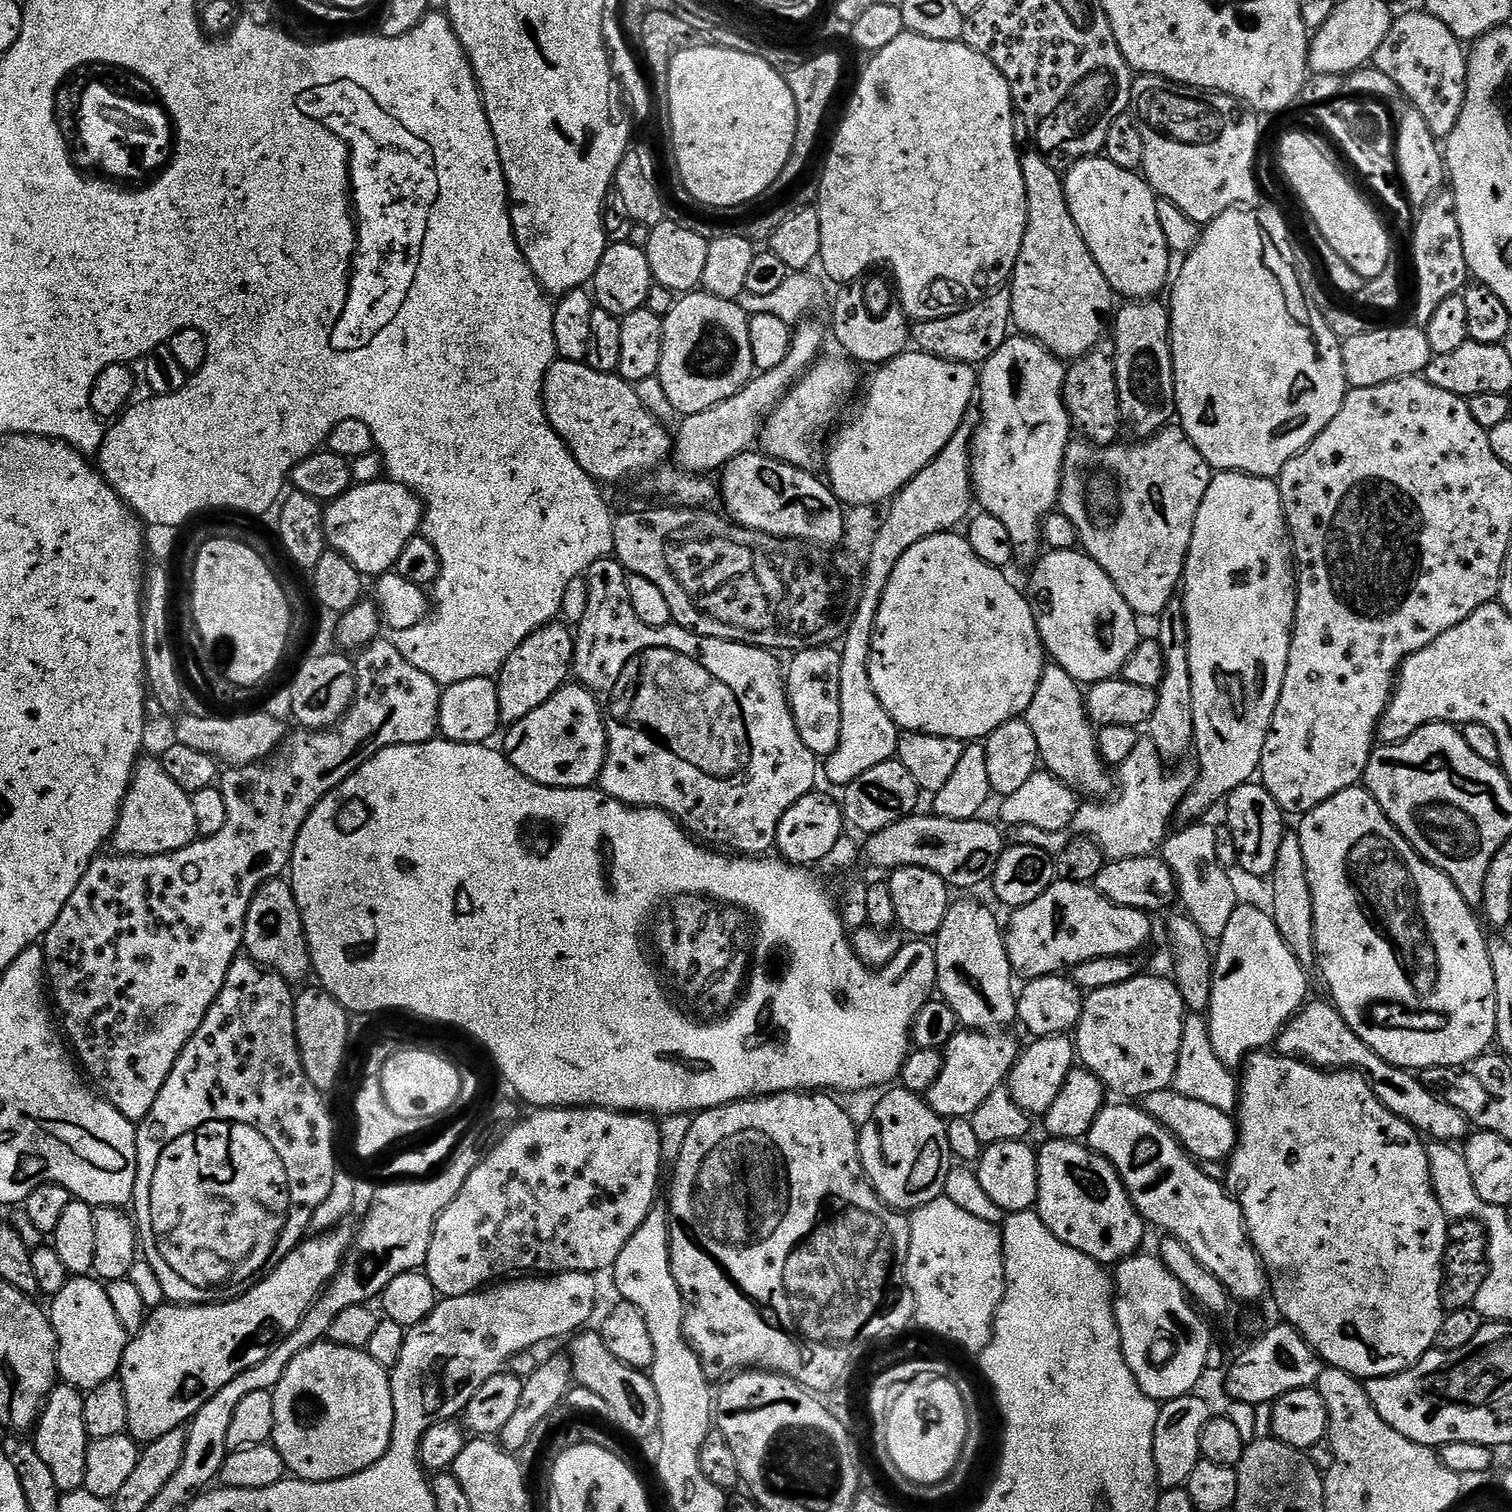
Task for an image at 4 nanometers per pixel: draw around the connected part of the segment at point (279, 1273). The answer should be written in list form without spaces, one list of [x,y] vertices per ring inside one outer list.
[[[345,1222],[336,1225],[331,1232],[313,1235],[297,1244],[296,1248],[282,1258],[282,1262],[260,1277],[240,1296],[222,1300],[218,1304],[165,1303],[145,1319],[142,1330],[129,1339],[124,1348],[118,1379],[126,1394],[128,1415],[127,1435],[137,1442],[147,1442],[170,1434],[170,1430],[187,1425],[196,1411],[230,1378],[238,1378],[242,1370],[250,1370],[267,1358],[273,1348],[300,1325],[310,1306],[319,1298],[330,1283],[341,1261],[348,1253],[354,1239],[354,1228]]]

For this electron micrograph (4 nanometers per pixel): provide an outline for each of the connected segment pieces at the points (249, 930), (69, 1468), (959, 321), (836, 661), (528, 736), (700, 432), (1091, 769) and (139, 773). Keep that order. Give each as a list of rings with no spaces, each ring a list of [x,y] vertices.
[[[287,879],[267,880],[252,893],[244,923],[243,951],[247,959],[260,967],[276,972],[282,979],[297,982],[309,975],[312,959],[308,956],[308,943],[304,938],[304,923]]]
[[[57,1383],[48,1393],[40,1415],[34,1425],[34,1443],[42,1462],[50,1466],[54,1486],[63,1494],[79,1492],[84,1487],[86,1454],[88,1453],[89,1438],[86,1434],[86,1420],[82,1418],[85,1393],[69,1384]]]
[[[1001,290],[960,309],[958,314],[950,314],[941,320],[915,321],[911,325],[911,343],[934,358],[982,366],[990,354],[1008,340],[1012,327],[1012,294],[1011,291]]]
[[[835,647],[803,648],[795,653],[786,664],[786,691],[788,704],[792,708],[794,726],[798,726],[798,735],[802,742],[818,758],[834,754],[838,747],[838,738],[842,738],[842,658]]]
[[[579,682],[565,683],[534,714],[526,714],[526,718],[511,725],[503,736],[502,751],[510,763],[526,774],[526,778],[551,788],[593,787],[599,781],[608,753],[600,703]]]
[[[800,322],[795,325],[792,334],[792,345],[790,346],[790,354],[786,354],[786,359],[778,366],[774,366],[774,370],[766,370],[765,372],[753,375],[748,384],[742,390],[738,390],[738,394],[734,394],[730,398],[726,398],[726,402],[718,402],[718,406],[710,406],[710,410],[702,410],[693,416],[683,417],[679,421],[680,429],[674,432],[674,458],[685,468],[688,474],[712,474],[717,470],[723,469],[743,452],[749,451],[757,443],[758,435],[764,426],[764,421],[777,404],[780,403],[781,396],[816,363],[821,359],[824,348],[824,332],[826,336],[826,328],[820,324],[810,324],[811,322]]]
[[[1049,663],[1038,682],[1038,690],[1034,690],[1034,702],[1030,702],[1026,719],[1038,742],[1041,765],[1081,797],[1104,798],[1113,791],[1114,780],[1111,775],[1108,777],[1109,765],[1098,754],[1097,729],[1089,721],[1085,701],[1081,685],[1066,670]]]
[[[153,758],[153,760],[141,759],[137,763],[133,774],[132,780],[128,783],[127,792],[124,795],[124,800],[121,802],[120,812],[117,814],[117,822],[115,828],[110,835],[110,844],[113,844],[115,851],[122,856],[161,856],[167,852],[176,852],[179,848],[184,848],[186,845],[192,843],[197,839],[198,833],[196,830],[196,823],[194,822],[194,808],[192,806],[192,797],[189,793],[182,790],[182,786],[178,786],[178,782],[174,782],[174,778],[170,778],[170,774],[164,772],[164,767],[161,766],[159,759]]]

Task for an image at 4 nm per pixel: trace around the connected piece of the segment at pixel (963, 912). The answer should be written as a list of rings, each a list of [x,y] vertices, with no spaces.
[[[976,900],[949,903],[946,918],[934,937],[936,987],[945,1004],[954,1010],[957,1021],[973,1032],[999,1033],[1007,1024],[1016,1024],[1017,993],[1012,992],[1014,973],[1004,945],[1002,924],[984,904]]]

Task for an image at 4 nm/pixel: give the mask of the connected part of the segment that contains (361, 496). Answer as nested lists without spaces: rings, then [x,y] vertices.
[[[381,478],[372,484],[356,484],[336,500],[327,501],[322,527],[331,551],[344,556],[360,571],[361,577],[375,578],[395,569],[402,546],[421,531],[423,518],[424,506],[415,492]]]

